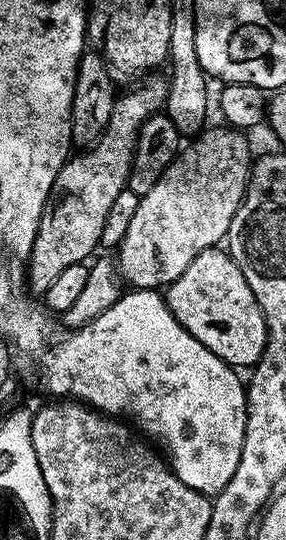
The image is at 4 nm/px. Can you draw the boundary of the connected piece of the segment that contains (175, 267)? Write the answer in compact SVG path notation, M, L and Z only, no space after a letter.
M210 126L201 134L195 135L189 141L191 144L187 143L179 151L168 170L164 170L160 182L156 182L156 186L152 186L148 194L138 197L136 214L132 214L128 234L124 234L116 249L118 274L131 289L165 289L176 282L176 278L180 278L180 274L184 274L188 266L192 266L192 258L196 258L204 250L219 247L229 237L232 218L236 218L236 210L246 193L246 181L250 179L252 155L250 156L250 144L242 137L245 135L239 129L221 127Z

